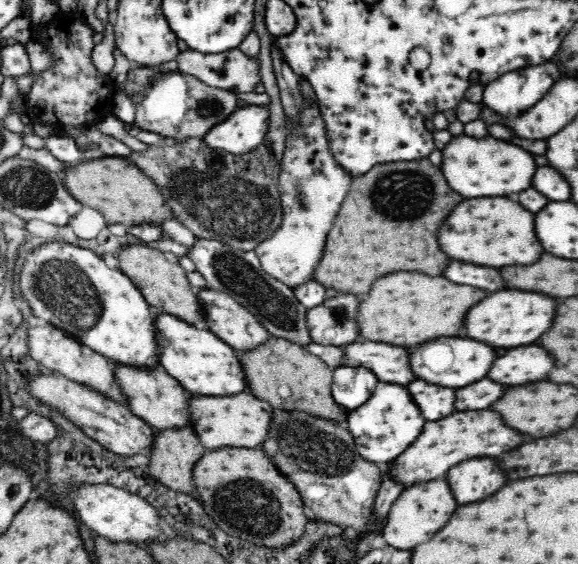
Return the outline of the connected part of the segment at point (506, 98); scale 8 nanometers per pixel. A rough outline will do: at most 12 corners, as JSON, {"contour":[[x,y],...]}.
{"contour":[[551,60],[503,73],[483,105],[504,119],[528,111],[560,79]]}

